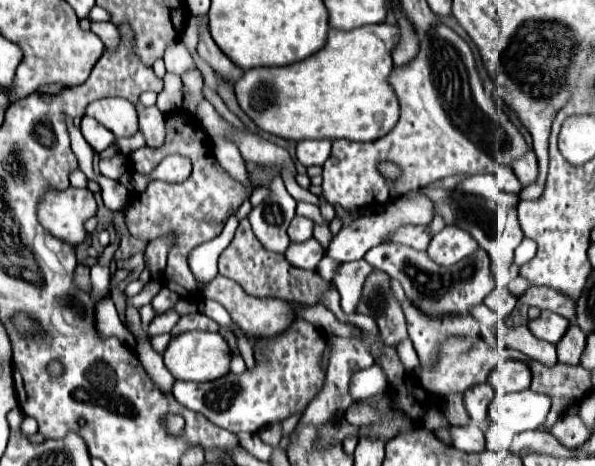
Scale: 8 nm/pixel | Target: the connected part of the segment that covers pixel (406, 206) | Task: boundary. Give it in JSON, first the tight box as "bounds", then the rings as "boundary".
{"bounds":[327,195,435,261],"boundary":[[[417,195],[413,199],[395,199],[393,203],[387,203],[385,205],[385,211],[383,213],[373,213],[373,215],[363,215],[361,219],[357,219],[353,225],[349,227],[343,227],[335,239],[331,241],[329,249],[327,249],[327,255],[337,259],[337,261],[347,261],[347,259],[363,259],[363,255],[375,247],[375,245],[381,245],[383,241],[387,241],[399,227],[403,225],[429,225],[431,219],[435,215],[435,209],[433,209],[433,201],[427,197],[427,195]]]}

